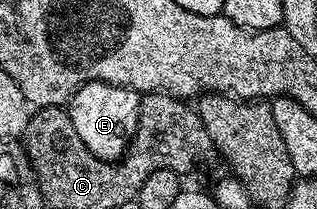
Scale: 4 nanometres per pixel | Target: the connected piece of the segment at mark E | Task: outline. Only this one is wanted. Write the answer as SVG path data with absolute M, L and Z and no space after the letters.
M104 81L85 83L71 96L69 112L81 143L93 151L102 161L116 162L127 152L131 137L139 122L139 102L141 94L120 85L110 85Z

